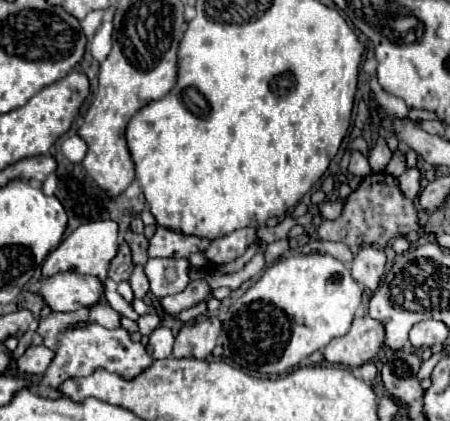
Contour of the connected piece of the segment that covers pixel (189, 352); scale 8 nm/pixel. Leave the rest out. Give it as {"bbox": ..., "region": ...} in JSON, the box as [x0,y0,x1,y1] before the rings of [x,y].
{"bbox":[174,319,220,359],"region":[[[202,319],[192,325],[184,325],[176,335],[174,357],[206,359],[216,347],[220,323],[214,319]]]}

